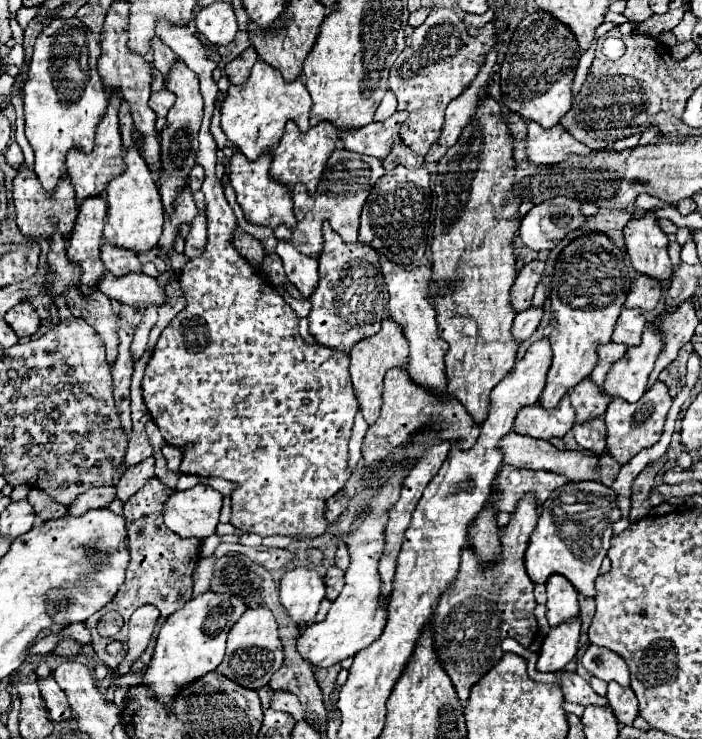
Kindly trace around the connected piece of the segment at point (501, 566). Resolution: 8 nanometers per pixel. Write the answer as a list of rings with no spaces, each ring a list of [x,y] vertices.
[[[532,494],[518,502],[518,510],[506,528],[500,528],[502,560],[494,566],[482,566],[470,548],[462,550],[462,562],[456,578],[438,600],[432,616],[432,630],[436,652],[460,700],[468,700],[470,688],[504,656],[500,642],[514,638],[520,646],[528,648],[538,630],[534,608],[534,582],[530,582],[524,566],[524,552],[530,534],[538,522],[538,506]]]

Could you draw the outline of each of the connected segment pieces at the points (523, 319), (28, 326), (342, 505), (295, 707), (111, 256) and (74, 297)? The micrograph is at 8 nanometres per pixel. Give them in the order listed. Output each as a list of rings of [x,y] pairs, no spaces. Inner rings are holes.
[[[532,306],[524,312],[518,312],[516,314],[516,320],[514,320],[514,326],[512,326],[512,334],[518,342],[524,342],[526,338],[532,336],[532,332],[538,328],[540,320],[544,316],[544,308],[542,306]]]
[[[28,302],[14,306],[14,310],[10,310],[10,314],[4,316],[4,320],[12,326],[12,330],[16,332],[18,338],[32,336],[40,328],[40,318],[38,318],[36,310]]]
[[[338,492],[334,494],[332,498],[326,500],[326,520],[328,524],[336,522],[340,514],[344,514],[348,510],[348,498],[344,496],[344,492]]]
[[[274,692],[270,708],[290,714],[290,716],[294,716],[294,720],[302,720],[304,712],[306,712],[306,708],[300,704],[300,700],[292,692]]]
[[[114,246],[102,248],[102,262],[112,276],[126,276],[132,272],[142,272],[142,264],[130,250],[114,250]]]
[[[68,288],[62,292],[66,306],[76,318],[84,318],[104,340],[106,354],[116,356],[118,348],[118,316],[112,308],[112,302],[102,292],[94,292],[90,298],[82,298],[76,288]]]

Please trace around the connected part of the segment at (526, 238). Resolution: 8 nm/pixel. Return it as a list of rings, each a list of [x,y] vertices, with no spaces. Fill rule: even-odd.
[[[556,196],[536,204],[520,224],[520,240],[540,252],[558,246],[566,234],[586,226],[586,216],[580,212],[580,200]]]

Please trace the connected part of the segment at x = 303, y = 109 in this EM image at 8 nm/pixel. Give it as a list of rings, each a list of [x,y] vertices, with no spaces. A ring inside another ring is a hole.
[[[258,60],[254,64],[254,70],[250,72],[250,78],[242,86],[230,86],[228,96],[222,102],[222,122],[220,128],[226,134],[226,138],[248,158],[256,160],[260,154],[274,148],[284,132],[284,124],[288,120],[294,120],[302,132],[310,128],[308,116],[310,116],[310,94],[306,86],[296,80],[286,84],[282,74],[266,64],[264,60]]]

